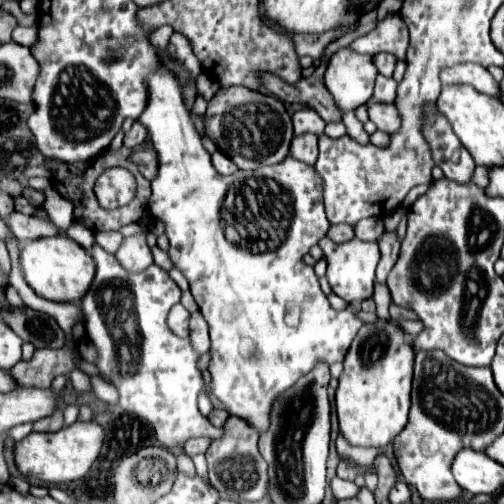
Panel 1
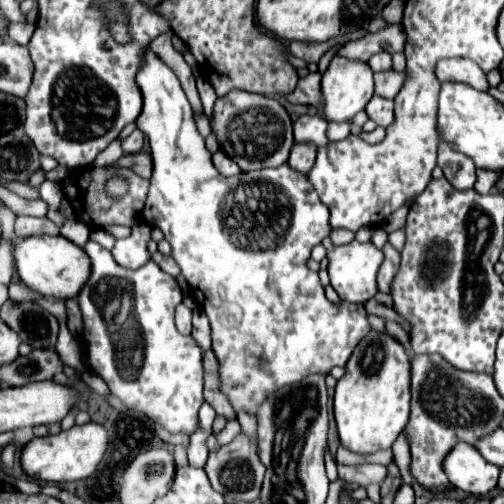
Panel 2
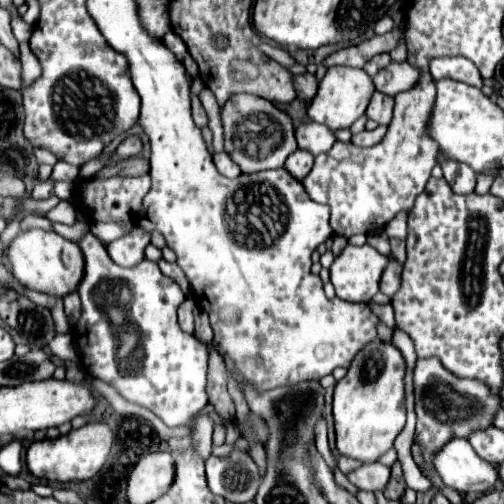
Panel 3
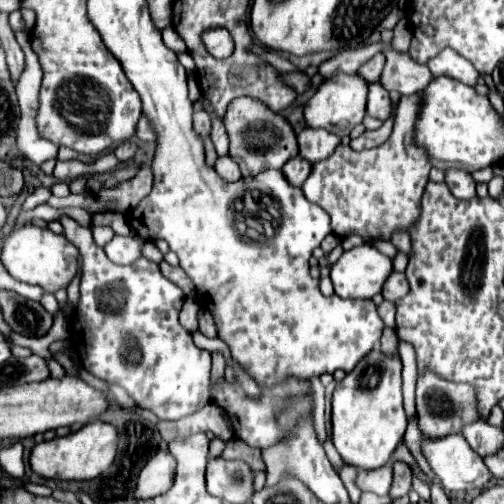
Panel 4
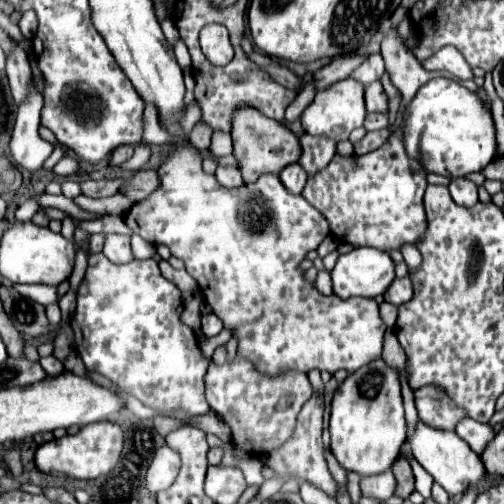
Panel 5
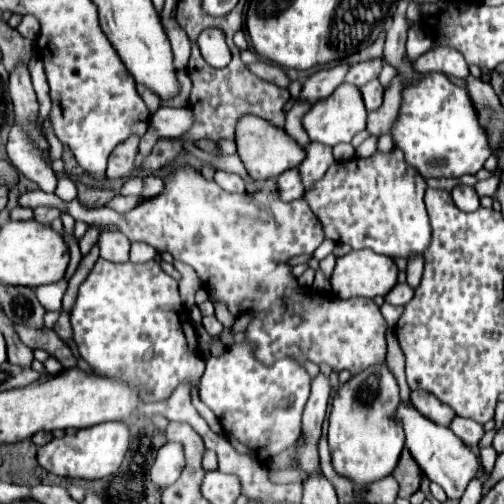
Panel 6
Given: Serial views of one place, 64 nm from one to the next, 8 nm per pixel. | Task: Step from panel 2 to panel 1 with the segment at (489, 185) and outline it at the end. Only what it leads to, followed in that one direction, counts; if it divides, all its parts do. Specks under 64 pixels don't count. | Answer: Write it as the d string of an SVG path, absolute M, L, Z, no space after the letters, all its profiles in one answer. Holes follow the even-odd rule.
M476 166L474 176L472 176L472 182L474 182L474 184L478 184L478 188L486 190L486 186L488 186L488 182L490 182L488 174L490 174L490 170L488 170L488 168L484 168L484 166Z

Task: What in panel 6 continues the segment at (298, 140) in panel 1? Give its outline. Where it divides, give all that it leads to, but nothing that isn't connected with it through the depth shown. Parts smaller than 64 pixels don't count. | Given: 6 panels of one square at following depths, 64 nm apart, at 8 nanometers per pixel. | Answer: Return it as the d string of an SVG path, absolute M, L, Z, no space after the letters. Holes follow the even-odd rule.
M288 170L288 172L284 172L284 176L280 176L276 182L278 182L278 196L280 196L280 200L284 200L284 202L294 202L294 200L302 198L304 188L302 188L298 170Z

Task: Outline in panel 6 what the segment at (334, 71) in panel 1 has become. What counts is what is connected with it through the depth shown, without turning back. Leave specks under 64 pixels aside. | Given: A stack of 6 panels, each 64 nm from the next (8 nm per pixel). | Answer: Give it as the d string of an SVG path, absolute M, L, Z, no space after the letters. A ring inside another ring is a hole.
M340 84L340 88L336 88L336 92L332 92L332 96L316 102L308 110L308 114L302 118L302 124L312 142L320 142L326 146L350 142L358 132L362 132L366 128L366 108L364 108L360 90L352 84Z

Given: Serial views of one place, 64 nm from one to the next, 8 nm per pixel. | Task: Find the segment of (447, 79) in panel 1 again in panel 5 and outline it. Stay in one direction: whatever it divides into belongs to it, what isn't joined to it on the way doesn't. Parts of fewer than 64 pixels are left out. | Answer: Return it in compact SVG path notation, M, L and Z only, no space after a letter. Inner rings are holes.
M444 46L442 50L438 50L436 54L432 54L430 58L426 58L420 64L428 70L446 70L462 80L472 78L472 68L468 66L464 56L454 46Z

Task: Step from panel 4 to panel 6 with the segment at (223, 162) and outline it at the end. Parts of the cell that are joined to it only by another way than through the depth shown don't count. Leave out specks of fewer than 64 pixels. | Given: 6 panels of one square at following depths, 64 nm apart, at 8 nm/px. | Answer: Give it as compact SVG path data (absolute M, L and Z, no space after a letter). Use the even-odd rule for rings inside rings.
M218 170L216 176L214 176L214 182L220 184L220 188L224 188L230 194L244 194L246 192L244 180L238 174L228 174L228 172Z

